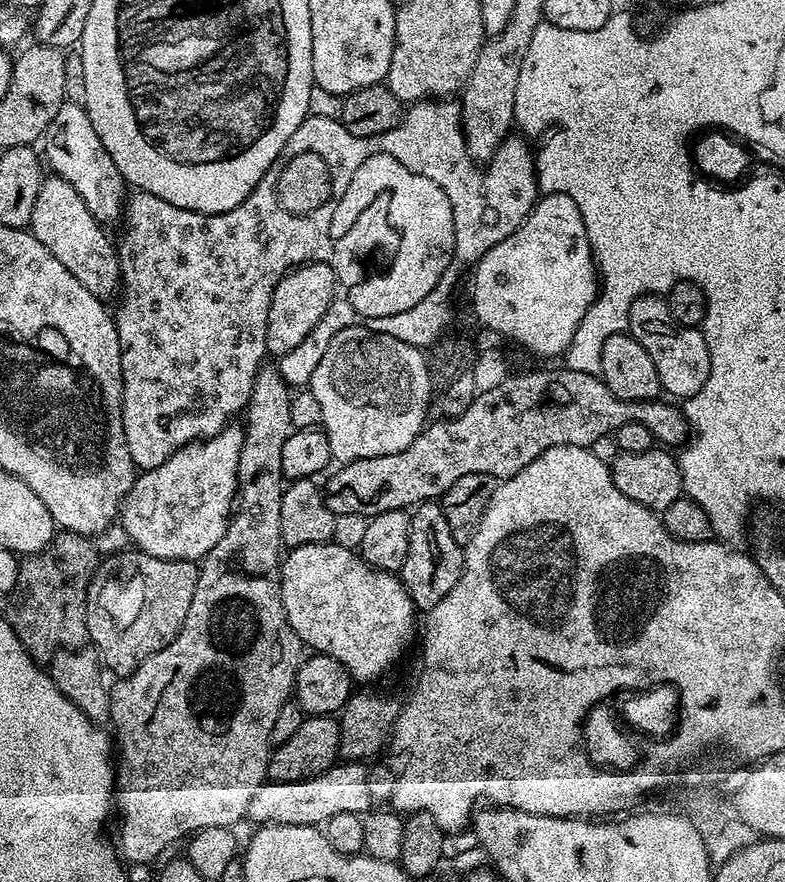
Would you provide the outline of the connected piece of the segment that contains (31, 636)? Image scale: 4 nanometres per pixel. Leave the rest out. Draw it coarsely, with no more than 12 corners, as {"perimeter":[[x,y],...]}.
{"perimeter":[[60,530],[20,560],[16,588],[65,600],[8,608],[8,625],[37,662],[88,640],[89,537]]}

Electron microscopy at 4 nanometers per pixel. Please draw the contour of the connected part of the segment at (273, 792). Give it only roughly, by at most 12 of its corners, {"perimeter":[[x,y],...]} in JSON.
{"perimeter":[[363,763],[302,782],[265,782],[253,825],[320,826],[373,807]]}

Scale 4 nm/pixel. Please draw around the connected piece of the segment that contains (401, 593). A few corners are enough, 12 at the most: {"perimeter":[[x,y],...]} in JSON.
{"perimeter":[[331,542],[280,565],[301,645],[376,680],[418,636],[399,575]]}

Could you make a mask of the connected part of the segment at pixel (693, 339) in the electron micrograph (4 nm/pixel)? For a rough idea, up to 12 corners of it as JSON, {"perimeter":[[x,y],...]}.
{"perimeter":[[659,295],[632,302],[628,332],[669,397],[710,374],[700,328],[683,328]]}

